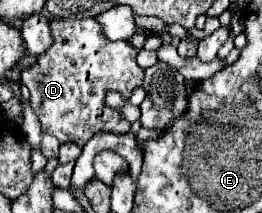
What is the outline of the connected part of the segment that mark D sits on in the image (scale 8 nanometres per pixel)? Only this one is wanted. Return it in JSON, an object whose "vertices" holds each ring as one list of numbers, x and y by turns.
{"vertices":[[97,18,85,20,53,20,51,22,53,44,35,58,35,62,21,70,21,82,31,92,31,108,41,122,45,134,59,136,61,140,77,142,83,146,97,132,129,134,131,124,123,120,115,110,103,104,105,90,119,90,125,98,141,86,143,68,137,64,137,48,127,42,109,42,101,34]]}

